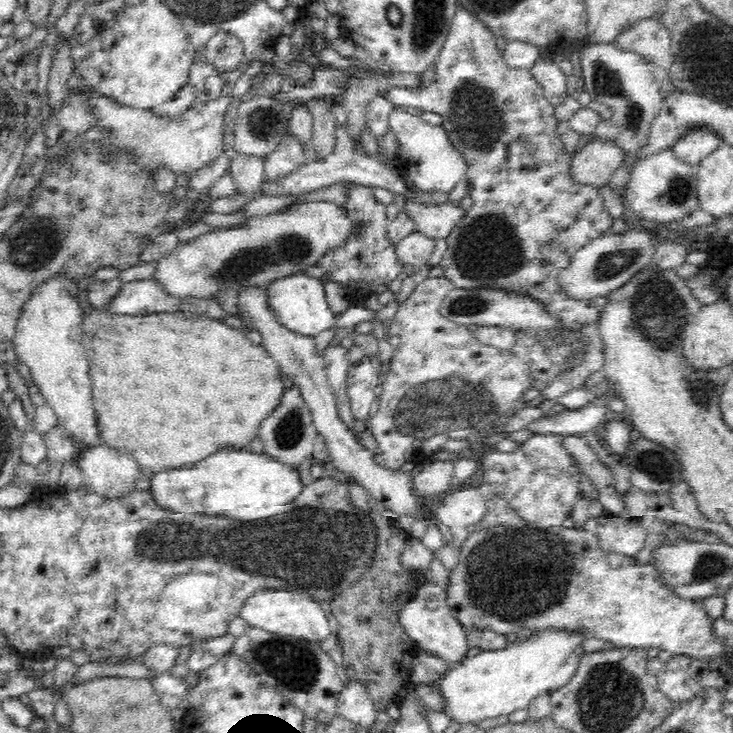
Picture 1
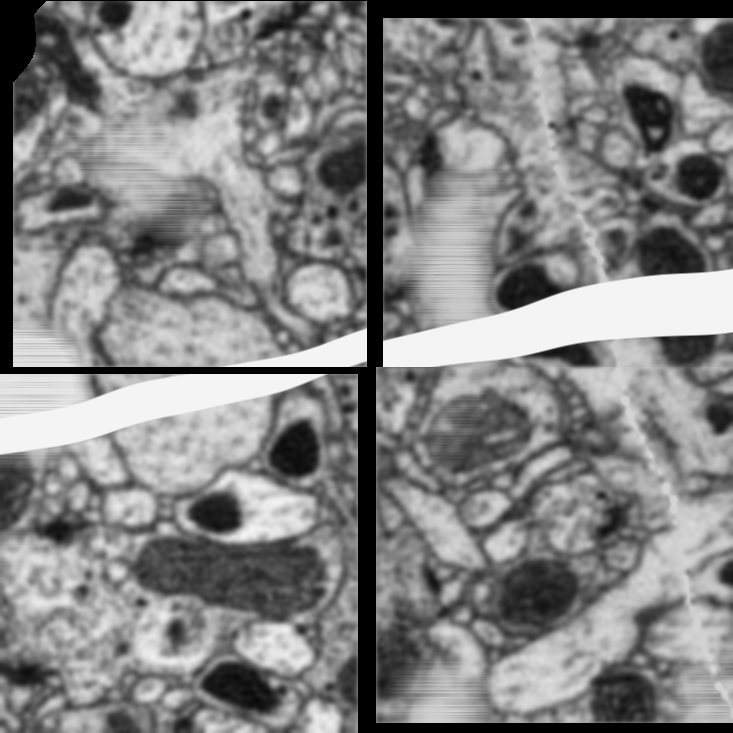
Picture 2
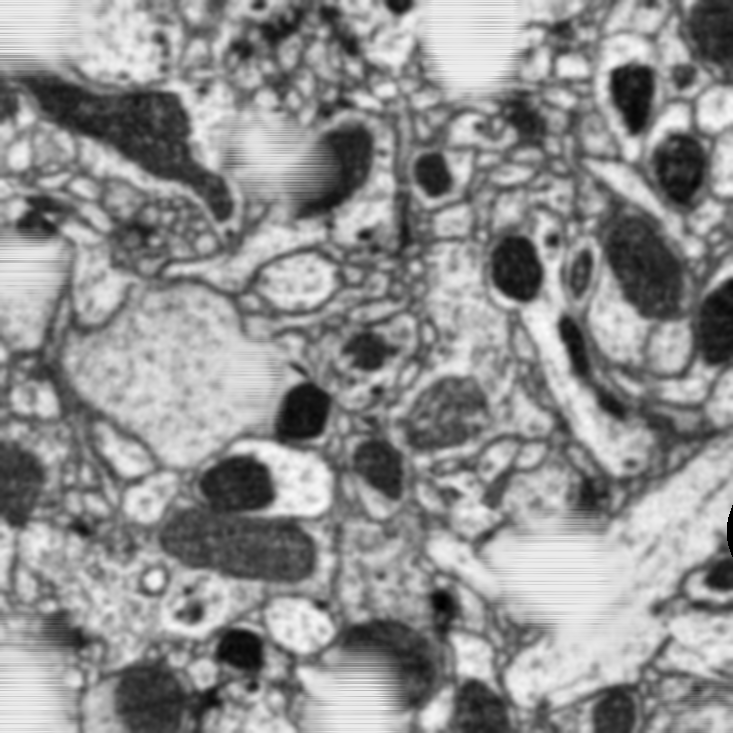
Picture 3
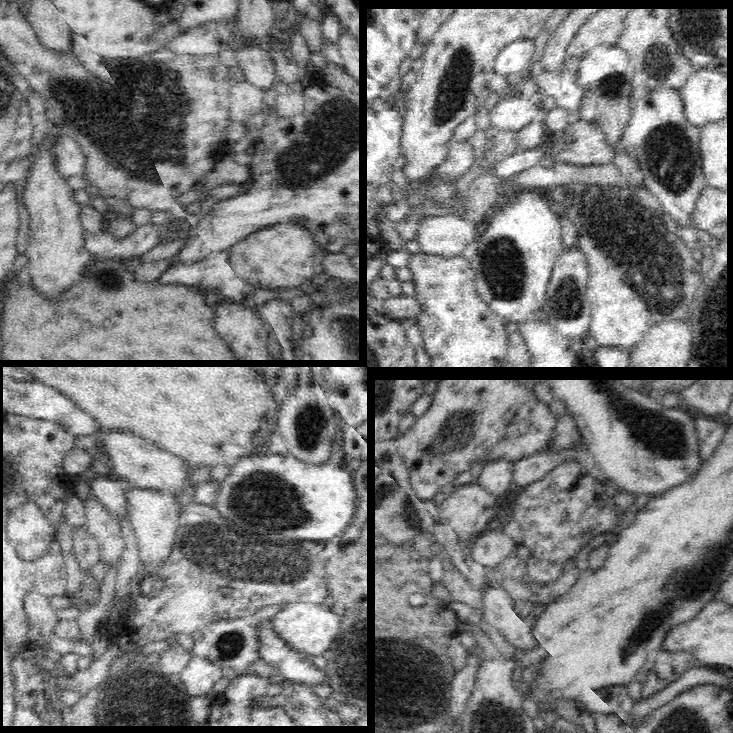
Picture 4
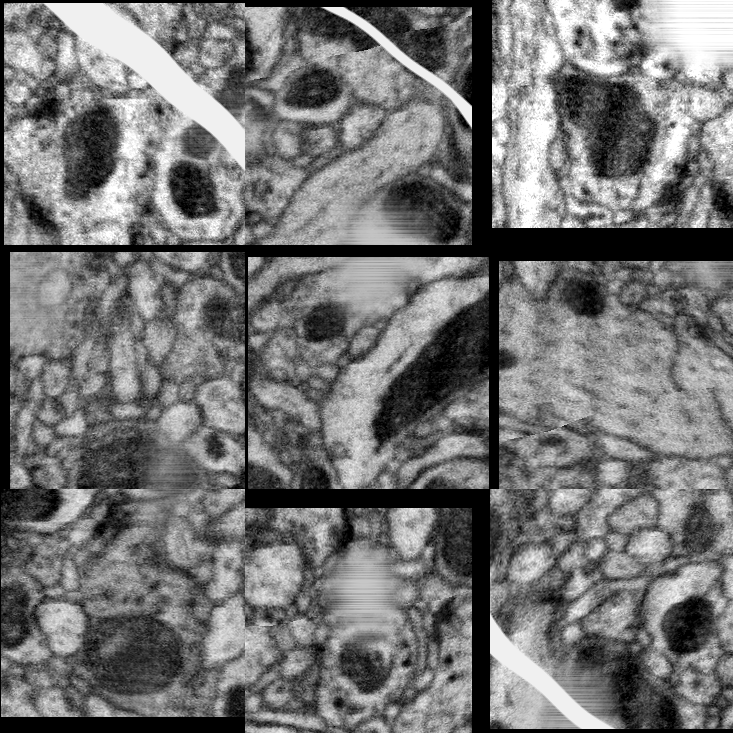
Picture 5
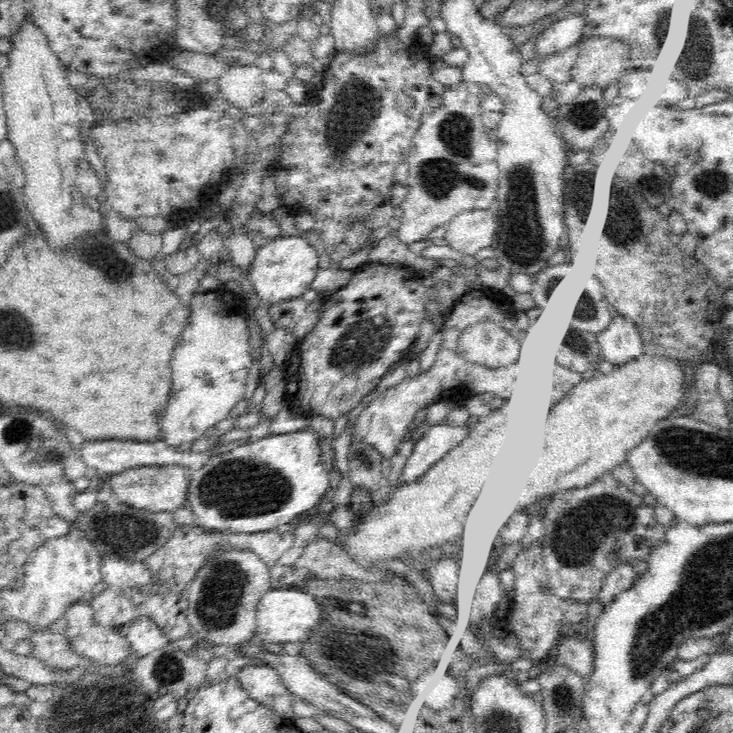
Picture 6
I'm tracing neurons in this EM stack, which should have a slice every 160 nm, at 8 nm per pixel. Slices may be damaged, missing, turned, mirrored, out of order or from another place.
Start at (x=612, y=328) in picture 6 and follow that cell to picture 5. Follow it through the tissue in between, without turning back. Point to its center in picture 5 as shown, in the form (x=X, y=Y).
(x=360, y=121)

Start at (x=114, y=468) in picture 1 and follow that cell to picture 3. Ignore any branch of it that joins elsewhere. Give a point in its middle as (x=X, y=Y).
(x=145, y=504)

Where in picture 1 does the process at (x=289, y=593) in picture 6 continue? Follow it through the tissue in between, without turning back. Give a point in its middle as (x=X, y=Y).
(x=290, y=614)

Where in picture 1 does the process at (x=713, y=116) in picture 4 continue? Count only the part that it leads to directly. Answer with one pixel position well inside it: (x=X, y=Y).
(x=696, y=143)

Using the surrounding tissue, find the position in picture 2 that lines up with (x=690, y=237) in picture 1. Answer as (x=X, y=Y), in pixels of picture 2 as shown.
(x=704, y=216)

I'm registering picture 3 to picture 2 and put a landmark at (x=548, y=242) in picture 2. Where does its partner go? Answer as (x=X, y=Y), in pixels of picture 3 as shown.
(x=533, y=230)

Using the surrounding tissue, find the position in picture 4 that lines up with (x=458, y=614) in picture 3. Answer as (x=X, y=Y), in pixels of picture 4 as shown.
(x=467, y=630)

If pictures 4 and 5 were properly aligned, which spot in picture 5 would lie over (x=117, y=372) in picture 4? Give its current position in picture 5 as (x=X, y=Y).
(x=599, y=399)

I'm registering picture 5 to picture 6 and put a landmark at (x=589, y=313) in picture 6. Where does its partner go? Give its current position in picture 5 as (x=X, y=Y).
(x=321, y=93)

